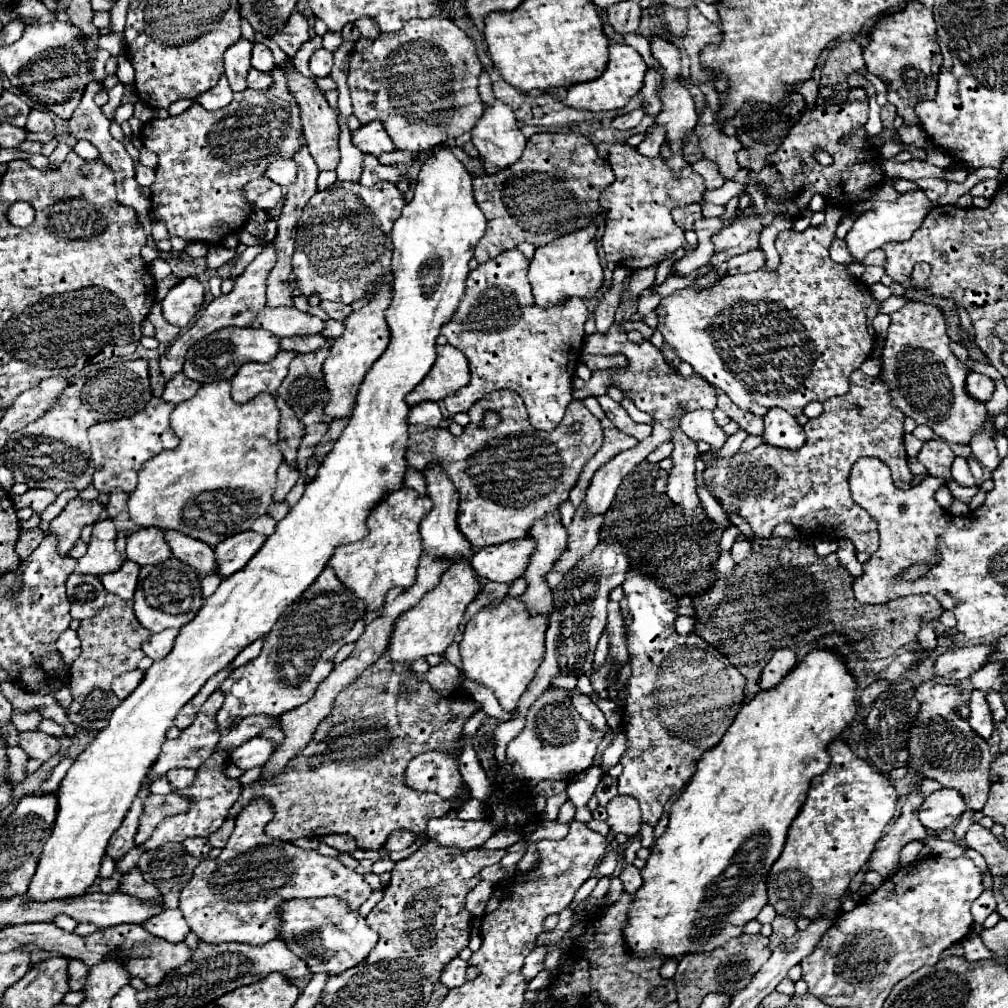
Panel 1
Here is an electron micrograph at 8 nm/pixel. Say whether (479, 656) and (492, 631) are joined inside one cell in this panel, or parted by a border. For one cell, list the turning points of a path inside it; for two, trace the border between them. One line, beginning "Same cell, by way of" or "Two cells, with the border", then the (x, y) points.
Same cell, by way of (490, 645)

